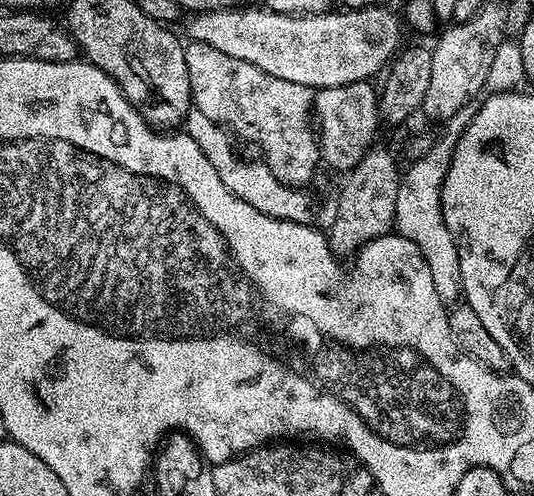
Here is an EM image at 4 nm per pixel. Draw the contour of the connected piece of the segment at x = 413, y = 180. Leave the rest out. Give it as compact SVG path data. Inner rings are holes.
M473 99L468 101L468 105L460 105L460 109L452 113L452 117L445 119L441 124L442 132L437 132L432 149L428 149L428 153L413 160L407 171L405 168L401 172L396 189L394 227L397 234L403 235L416 245L416 249L420 249L428 270L432 273L432 286L436 289L436 297L440 297L440 301L447 305L459 302L462 295L462 278L456 241L448 225L444 225L442 216L442 185L458 138L462 136L472 117L476 117L480 108L482 108L482 99Z

